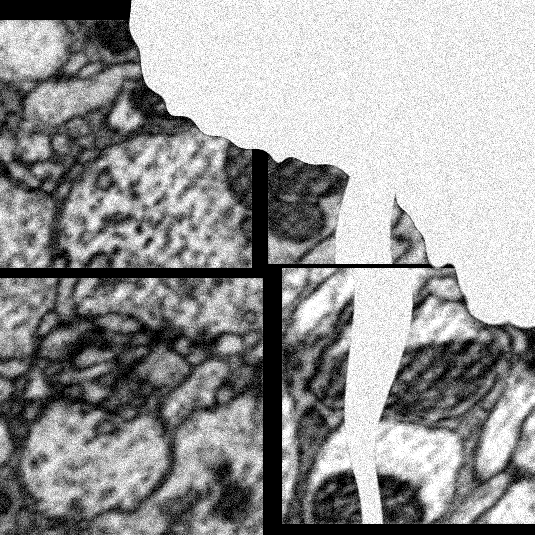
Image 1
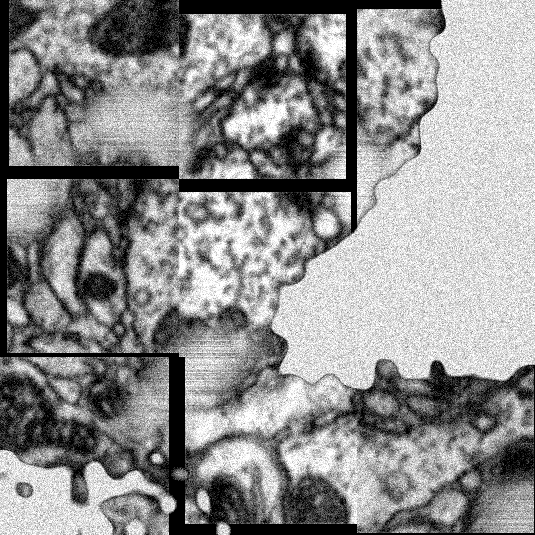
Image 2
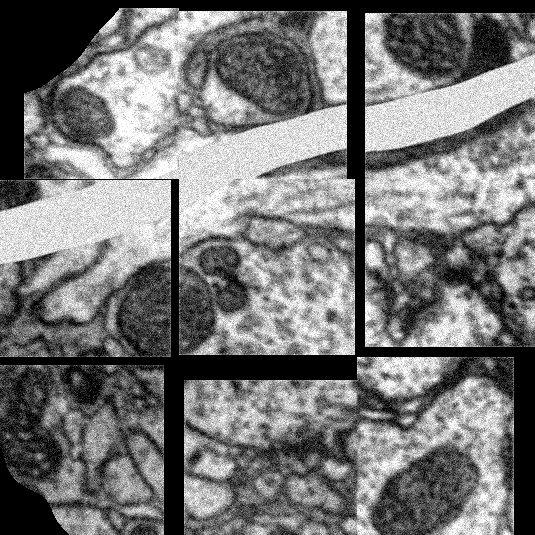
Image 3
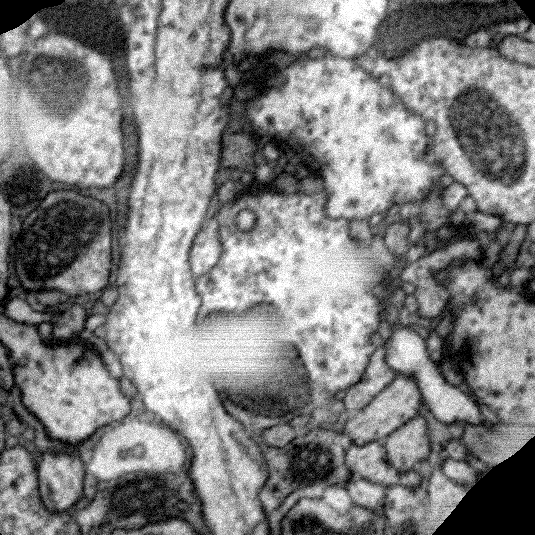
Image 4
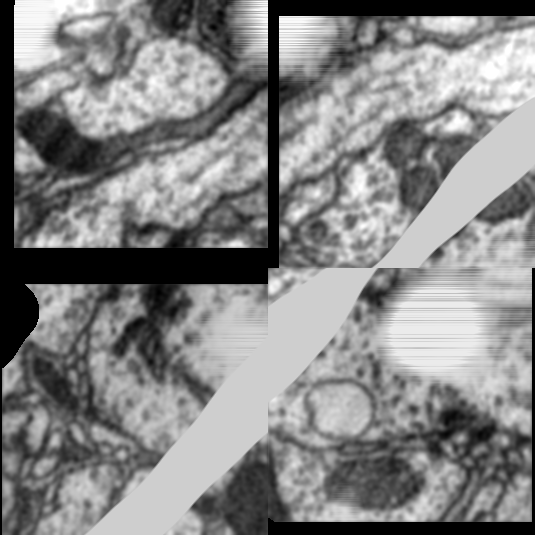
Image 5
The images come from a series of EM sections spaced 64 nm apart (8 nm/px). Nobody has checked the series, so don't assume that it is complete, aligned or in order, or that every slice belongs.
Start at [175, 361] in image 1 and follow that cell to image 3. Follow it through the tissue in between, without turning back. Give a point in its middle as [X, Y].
[413, 256]

